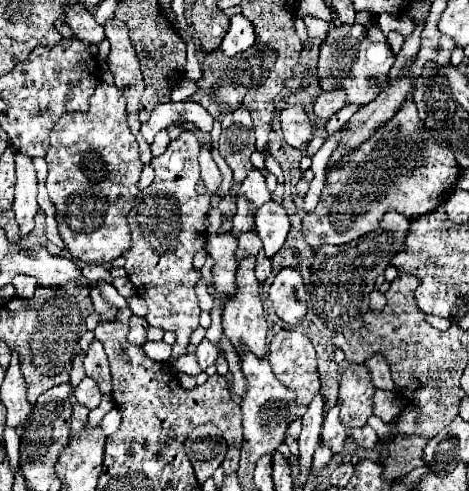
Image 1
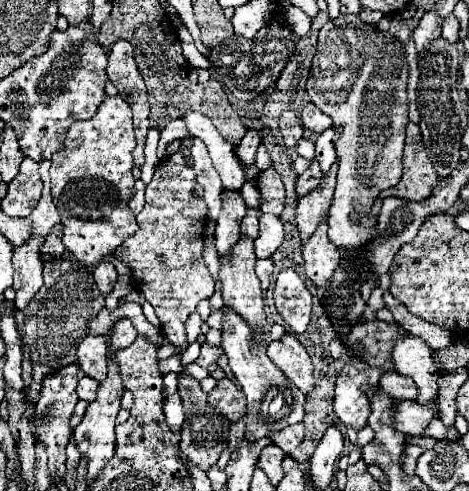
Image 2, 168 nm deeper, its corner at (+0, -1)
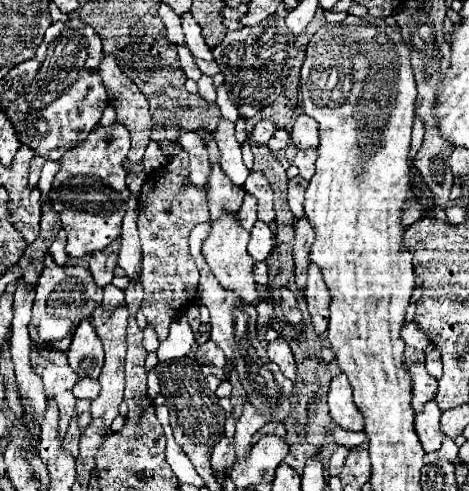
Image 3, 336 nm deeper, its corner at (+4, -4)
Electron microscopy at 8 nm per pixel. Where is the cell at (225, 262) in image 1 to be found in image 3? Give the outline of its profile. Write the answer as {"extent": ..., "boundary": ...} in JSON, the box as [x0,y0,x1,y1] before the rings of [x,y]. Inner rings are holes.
{"extent":[208,165,244,221],"boundary":[[[212,165],[212,173],[208,177],[208,203],[212,221],[216,217],[222,217],[222,213],[236,213],[242,205],[244,195],[244,187],[232,183],[230,177],[224,175],[224,169],[220,165]]]}

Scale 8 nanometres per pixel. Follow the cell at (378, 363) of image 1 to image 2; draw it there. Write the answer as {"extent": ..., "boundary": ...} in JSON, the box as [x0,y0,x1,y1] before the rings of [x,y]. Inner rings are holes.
{"extent":[380,372,416,400],"boundary":[[[386,372],[380,378],[380,390],[396,400],[414,400],[416,398],[416,386],[410,378],[400,376],[398,372]]]}

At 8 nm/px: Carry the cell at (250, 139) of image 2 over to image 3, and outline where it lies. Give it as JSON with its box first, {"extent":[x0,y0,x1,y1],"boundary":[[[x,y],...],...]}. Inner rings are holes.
{"extent":[252,121,276,145],"boundary":[[[260,121],[260,123],[256,123],[256,127],[252,131],[252,139],[260,145],[266,145],[268,139],[274,135],[274,131],[276,131],[274,121]]]}

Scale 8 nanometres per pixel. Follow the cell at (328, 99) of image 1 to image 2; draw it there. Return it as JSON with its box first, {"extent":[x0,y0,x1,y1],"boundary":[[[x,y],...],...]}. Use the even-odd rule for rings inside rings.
{"extent":[302,104,332,132],"boundary":[[[306,104],[304,108],[302,108],[302,124],[308,128],[308,130],[312,130],[312,132],[324,132],[326,128],[330,128],[332,126],[332,118],[330,116],[326,116],[316,104]]]}

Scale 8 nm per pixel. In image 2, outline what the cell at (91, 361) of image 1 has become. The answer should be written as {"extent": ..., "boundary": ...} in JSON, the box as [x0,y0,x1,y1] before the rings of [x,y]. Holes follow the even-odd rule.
{"extent":[78,336,108,382],"boundary":[[[86,336],[78,346],[78,366],[84,376],[98,382],[106,380],[108,370],[108,346],[104,336]]]}

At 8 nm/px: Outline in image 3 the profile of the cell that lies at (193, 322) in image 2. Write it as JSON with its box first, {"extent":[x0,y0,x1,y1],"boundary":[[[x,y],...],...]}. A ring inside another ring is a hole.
{"extent":[158,315,194,361],"boundary":[[[184,315],[176,317],[176,321],[172,321],[170,325],[170,335],[166,341],[160,343],[158,347],[158,359],[160,361],[168,361],[168,359],[178,359],[188,355],[194,343],[194,333],[188,325],[188,319]]]}

